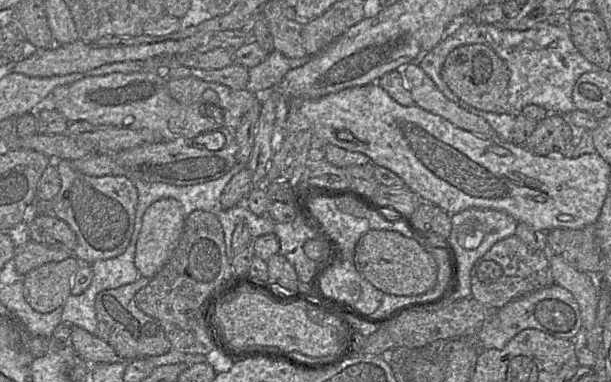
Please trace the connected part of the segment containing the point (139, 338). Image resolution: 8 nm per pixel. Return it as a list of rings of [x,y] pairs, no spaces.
[[[140,277],[133,283],[115,289],[103,290],[97,294],[95,299],[97,318],[95,335],[107,342],[124,362],[162,355],[171,350],[171,344],[159,321],[145,314],[136,304],[136,293],[146,287],[150,280]]]

